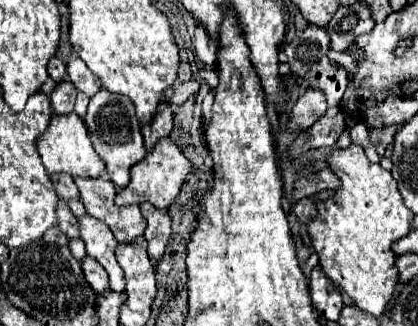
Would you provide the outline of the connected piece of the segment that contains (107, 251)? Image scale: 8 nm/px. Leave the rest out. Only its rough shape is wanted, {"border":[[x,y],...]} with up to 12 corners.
{"border":[[92,216],[80,218],[88,256],[108,272],[110,288],[124,292],[112,230]]}

